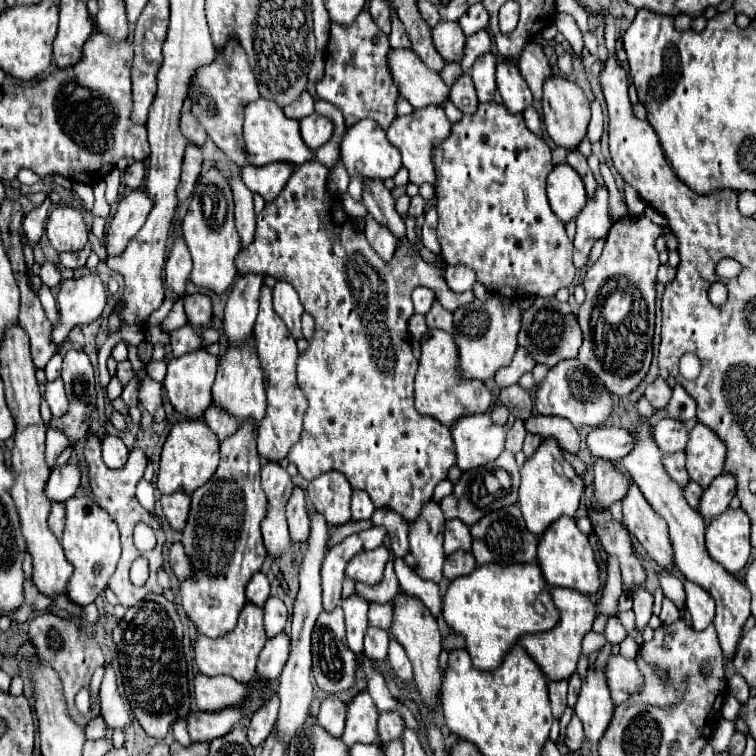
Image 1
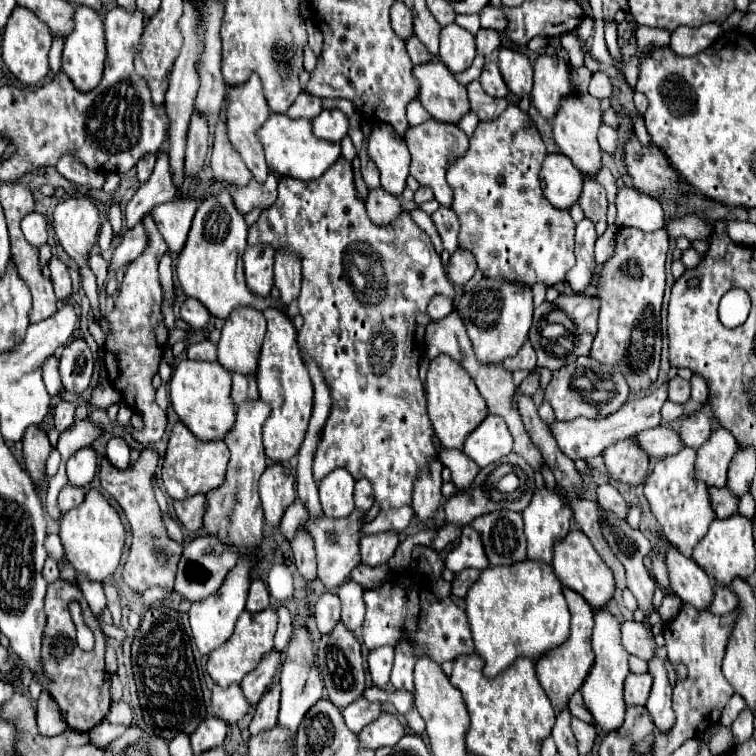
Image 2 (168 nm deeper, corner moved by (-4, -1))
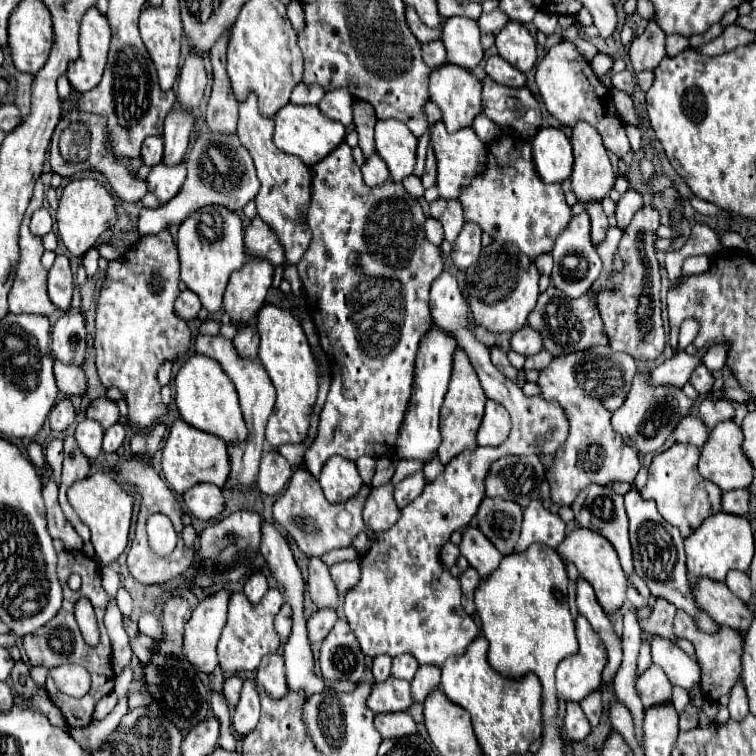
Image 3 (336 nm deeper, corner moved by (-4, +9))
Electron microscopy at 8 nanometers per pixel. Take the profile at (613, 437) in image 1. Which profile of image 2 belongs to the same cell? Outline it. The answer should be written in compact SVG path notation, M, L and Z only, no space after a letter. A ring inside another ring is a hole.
M658 426L644 430L634 436L636 444L650 456L650 458L666 458L674 452L680 452L682 444L678 444L678 432L670 426Z

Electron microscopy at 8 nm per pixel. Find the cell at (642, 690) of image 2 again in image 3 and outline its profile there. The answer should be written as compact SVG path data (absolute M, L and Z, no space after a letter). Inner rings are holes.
M654 664L636 680L636 690L646 710L656 704L660 706L672 702L672 684L668 682L666 674Z

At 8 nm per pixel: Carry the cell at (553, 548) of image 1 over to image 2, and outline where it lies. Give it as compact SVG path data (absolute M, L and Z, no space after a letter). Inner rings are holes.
M570 530L562 540L558 540L554 544L552 568L554 568L556 578L562 582L562 586L582 594L584 600L588 604L592 604L594 608L604 606L612 598L612 594L614 594L614 576L612 576L612 570L600 558L600 554L594 550L590 538L582 530Z

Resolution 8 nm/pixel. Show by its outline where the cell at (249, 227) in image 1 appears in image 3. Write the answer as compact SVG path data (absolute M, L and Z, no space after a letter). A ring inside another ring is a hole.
M230 28L222 32L222 36L214 42L210 50L210 62L214 72L214 86L206 108L206 122L210 130L218 130L224 134L236 132L238 118L238 102L230 90L228 74L226 74L226 48L230 40Z

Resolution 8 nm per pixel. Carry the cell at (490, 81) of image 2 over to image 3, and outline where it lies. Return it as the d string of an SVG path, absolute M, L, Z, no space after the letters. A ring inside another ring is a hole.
M490 56L486 62L486 72L492 80L504 84L504 86L512 86L512 88L520 88L526 84L526 74L522 74L520 70L516 70L514 66L510 66L506 60L502 60L500 56Z

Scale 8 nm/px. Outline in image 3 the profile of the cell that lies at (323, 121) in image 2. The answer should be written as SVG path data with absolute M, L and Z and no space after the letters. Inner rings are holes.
M334 88L326 92L326 96L320 100L318 106L328 118L334 118L344 126L348 126L352 122L352 104L354 104L354 96L350 94L350 90Z

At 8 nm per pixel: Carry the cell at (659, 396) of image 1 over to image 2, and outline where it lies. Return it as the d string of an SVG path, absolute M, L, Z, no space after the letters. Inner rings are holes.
M674 376L668 380L668 400L676 404L684 404L690 398L690 382L682 380L680 376Z

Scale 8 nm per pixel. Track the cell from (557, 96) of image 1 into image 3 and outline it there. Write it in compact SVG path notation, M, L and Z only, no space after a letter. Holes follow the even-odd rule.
M578 122L578 126L572 128L572 146L574 146L574 170L572 170L570 182L572 182L572 192L576 200L582 204L602 202L614 188L616 174L612 170L606 148L602 146L600 134L588 122Z

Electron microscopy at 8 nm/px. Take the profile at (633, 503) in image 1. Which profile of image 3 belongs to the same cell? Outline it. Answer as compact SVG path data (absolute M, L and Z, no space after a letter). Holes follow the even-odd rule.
M698 580L698 584L692 588L694 598L698 604L702 604L702 610L706 610L718 624L730 626L736 632L744 634L746 628L750 628L754 620L754 612L734 596L724 582L712 582L712 580Z

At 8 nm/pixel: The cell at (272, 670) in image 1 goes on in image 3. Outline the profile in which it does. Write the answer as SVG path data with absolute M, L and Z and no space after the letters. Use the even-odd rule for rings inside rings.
M244 680L240 702L232 714L232 730L234 730L236 738L244 738L250 732L254 732L258 718L260 718L260 702L258 702L256 686L254 686L254 682Z

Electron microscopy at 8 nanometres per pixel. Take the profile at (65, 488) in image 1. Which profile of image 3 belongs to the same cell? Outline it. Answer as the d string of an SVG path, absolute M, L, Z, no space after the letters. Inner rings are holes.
M82 420L76 426L76 438L78 438L78 446L82 446L82 452L94 460L100 450L102 450L102 436L104 436L104 428L94 422L94 420Z

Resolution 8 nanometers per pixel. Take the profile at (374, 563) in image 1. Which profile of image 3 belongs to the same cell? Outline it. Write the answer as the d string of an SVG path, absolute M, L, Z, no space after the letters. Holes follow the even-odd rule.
M386 482L382 486L372 486L362 514L366 528L372 532L382 532L394 526L400 518L400 510L394 500L394 484Z

